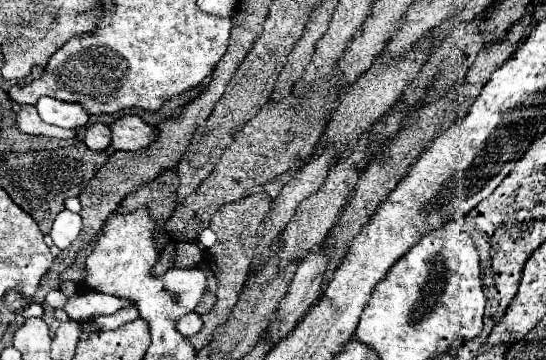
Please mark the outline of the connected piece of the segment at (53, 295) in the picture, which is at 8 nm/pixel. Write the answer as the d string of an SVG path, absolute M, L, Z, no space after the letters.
M60 289L52 290L45 298L45 302L55 309L62 309L67 301L68 298Z

